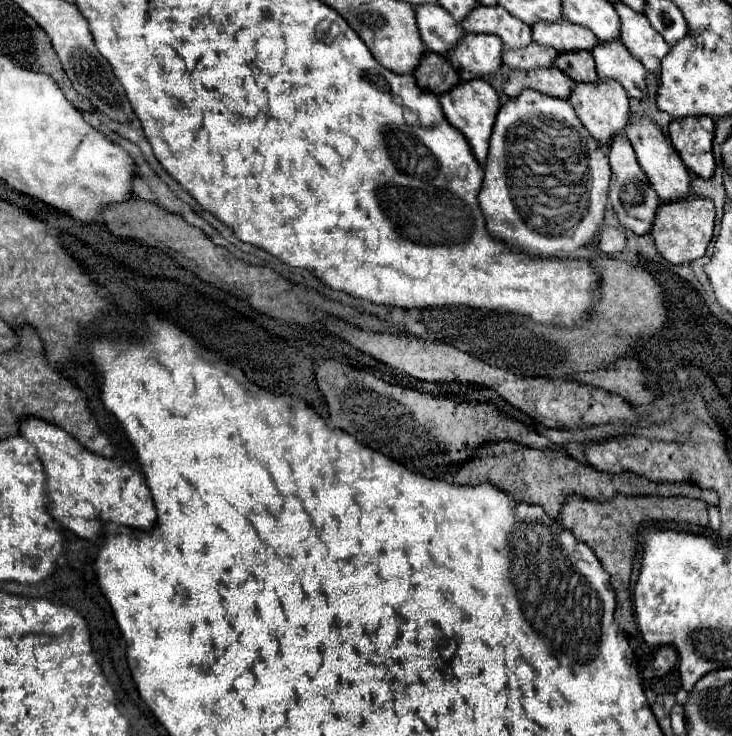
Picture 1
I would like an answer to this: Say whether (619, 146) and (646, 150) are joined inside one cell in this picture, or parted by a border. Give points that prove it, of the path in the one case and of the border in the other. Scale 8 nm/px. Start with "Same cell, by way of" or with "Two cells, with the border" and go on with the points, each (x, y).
Two cells, with the border (624, 134), (631, 141), (637, 155), (637, 160), (645, 174), (647, 174), (662, 203)

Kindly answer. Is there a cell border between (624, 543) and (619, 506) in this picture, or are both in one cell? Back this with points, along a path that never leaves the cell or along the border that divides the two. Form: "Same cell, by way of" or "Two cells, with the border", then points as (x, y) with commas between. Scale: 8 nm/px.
Same cell, by way of (627, 526)

